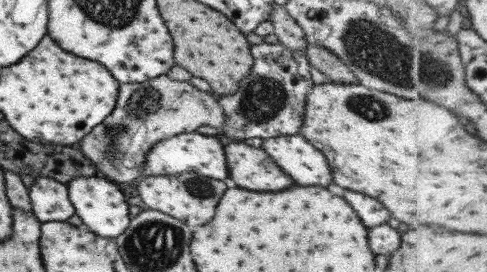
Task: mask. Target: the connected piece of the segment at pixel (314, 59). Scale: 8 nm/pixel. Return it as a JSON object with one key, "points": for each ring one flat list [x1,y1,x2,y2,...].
{"points":[[320,43,308,44,305,52,310,66,323,72,333,82,346,84,359,83,352,69,349,69,348,64,345,64,340,57,325,49]]}

